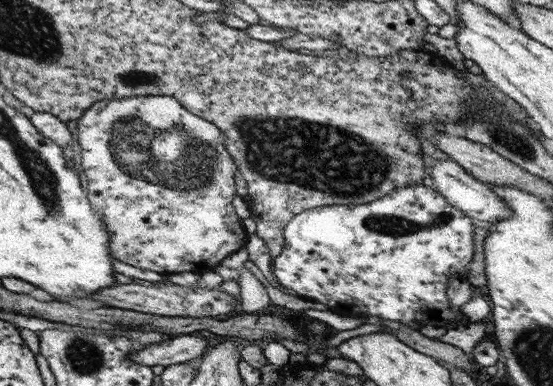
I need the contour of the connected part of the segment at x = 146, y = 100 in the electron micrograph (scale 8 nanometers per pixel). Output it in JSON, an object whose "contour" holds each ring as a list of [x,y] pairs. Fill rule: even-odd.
{"contour":[[[146,95],[97,102],[86,110],[77,123],[78,142],[82,154],[81,165],[86,173],[88,201],[104,217],[106,229],[110,233],[110,252],[114,259],[143,271],[150,270],[163,275],[185,272],[202,275],[210,270],[215,270],[222,260],[242,249],[246,244],[249,234],[244,229],[242,219],[238,217],[232,205],[232,199],[237,195],[236,182],[234,182],[237,164],[234,162],[234,158],[228,154],[225,144],[226,136],[218,130],[213,122],[208,122],[205,118],[192,114],[182,106],[181,102],[178,102],[178,99],[170,95]]]}

